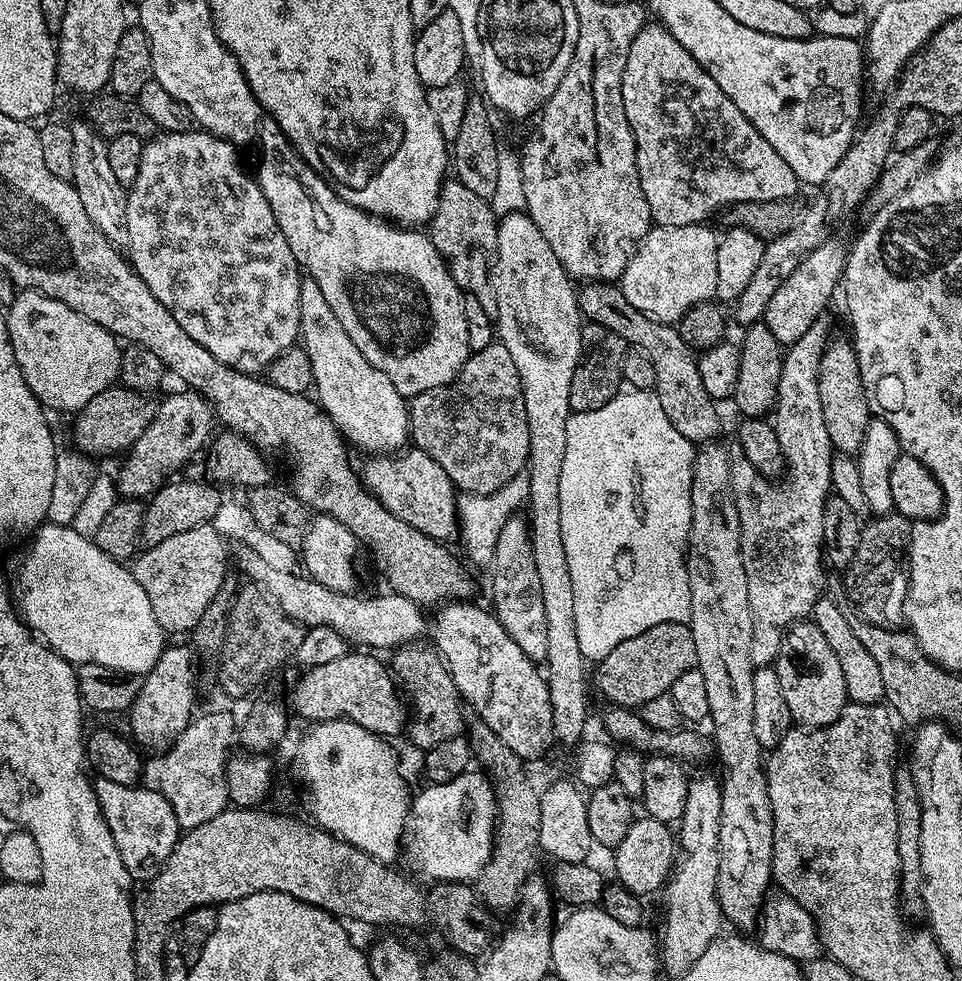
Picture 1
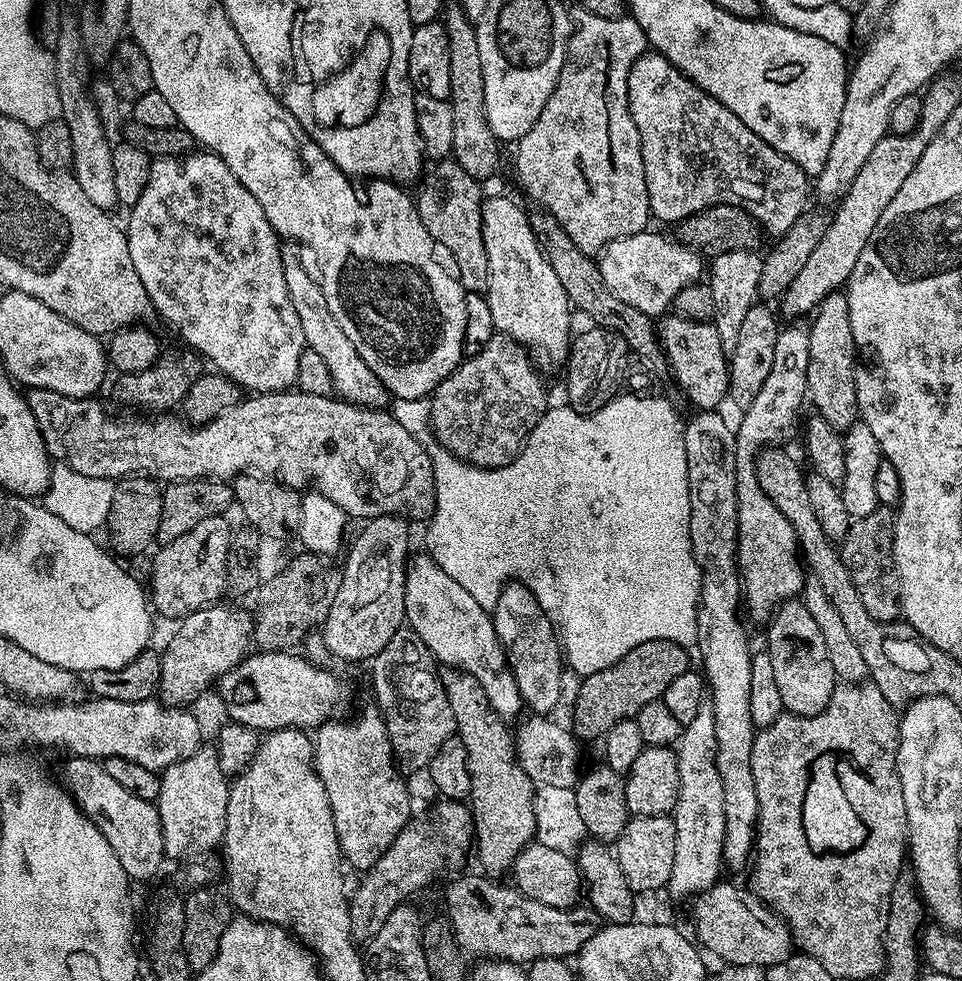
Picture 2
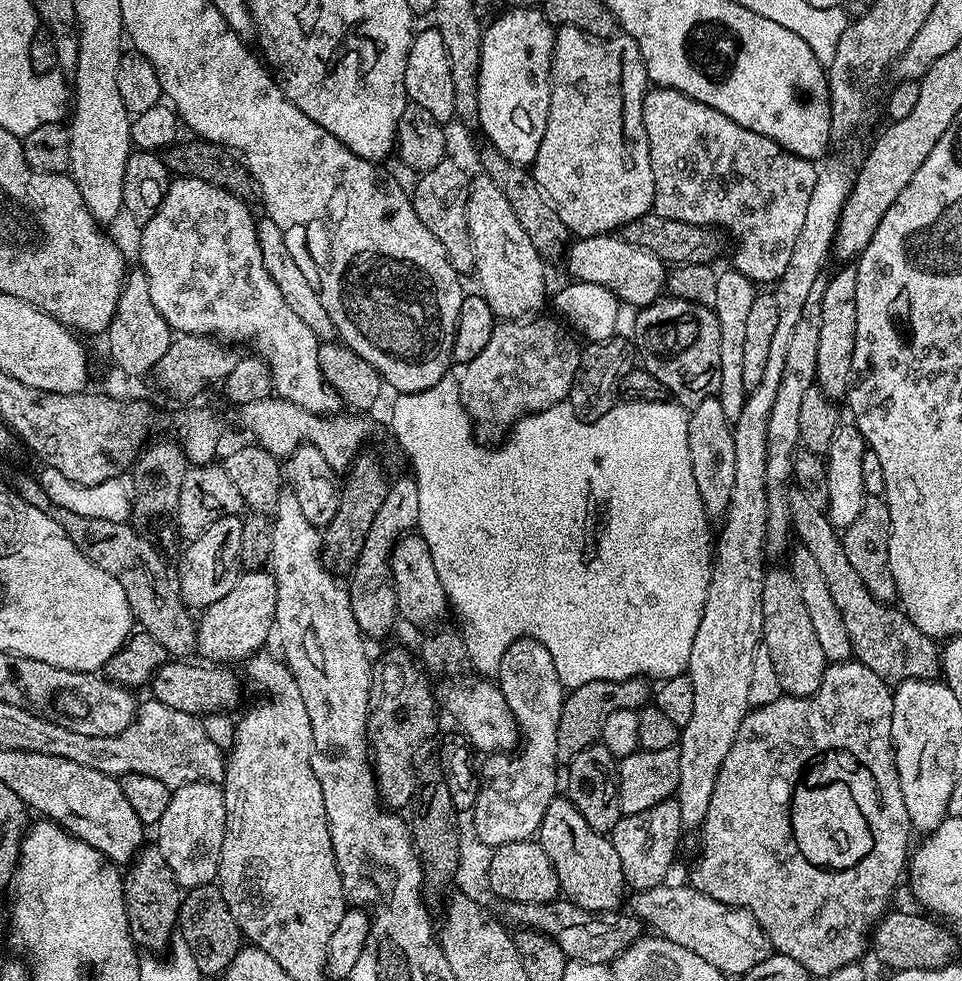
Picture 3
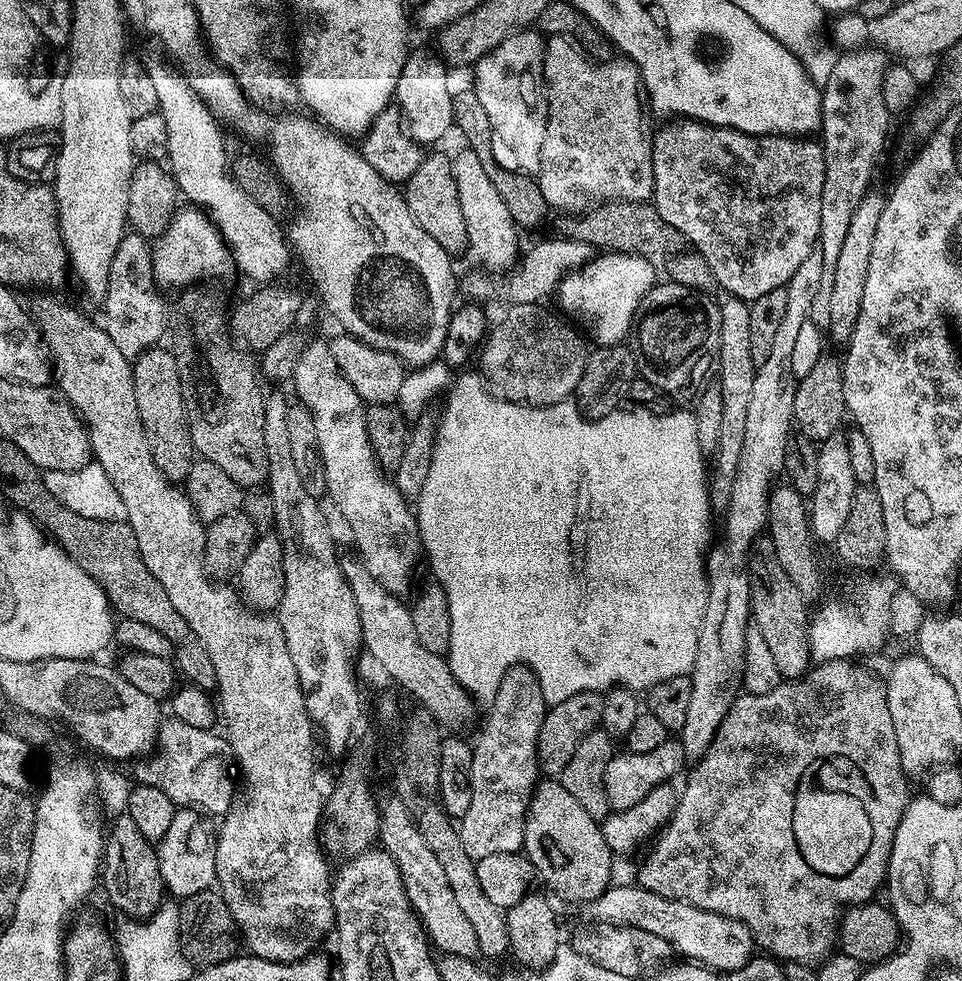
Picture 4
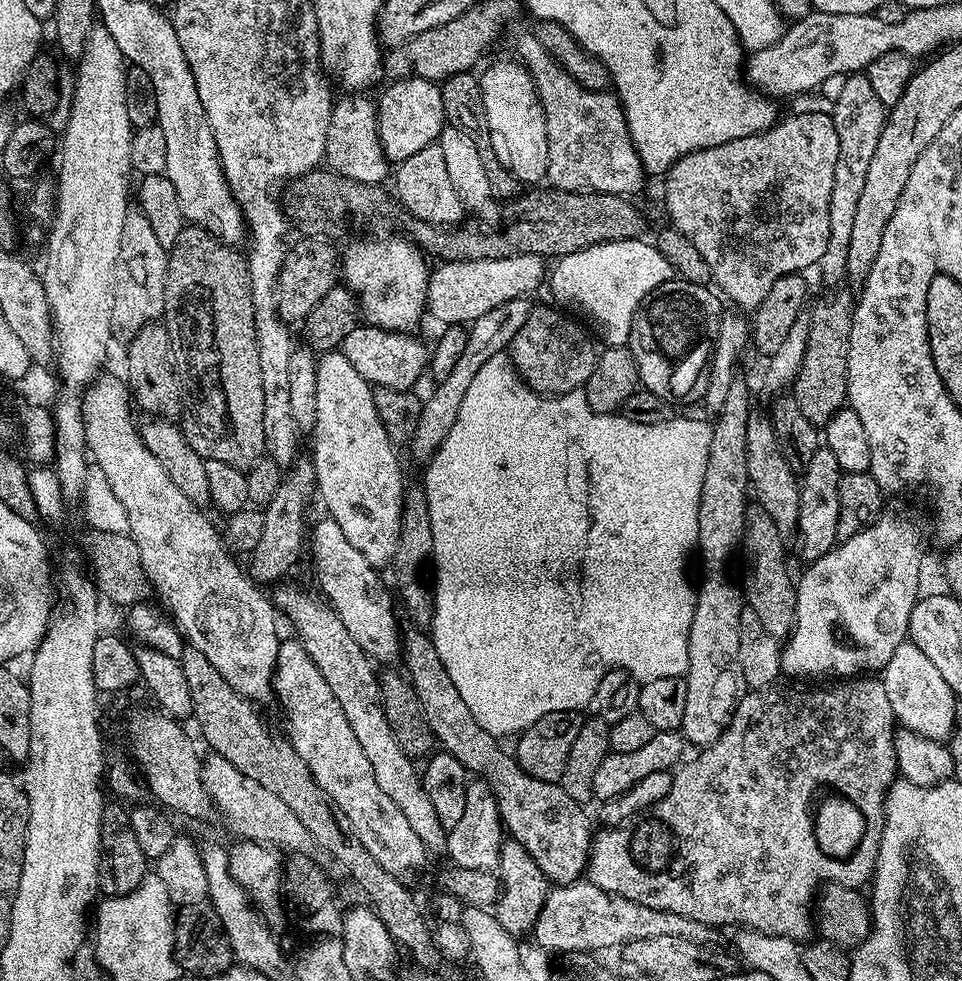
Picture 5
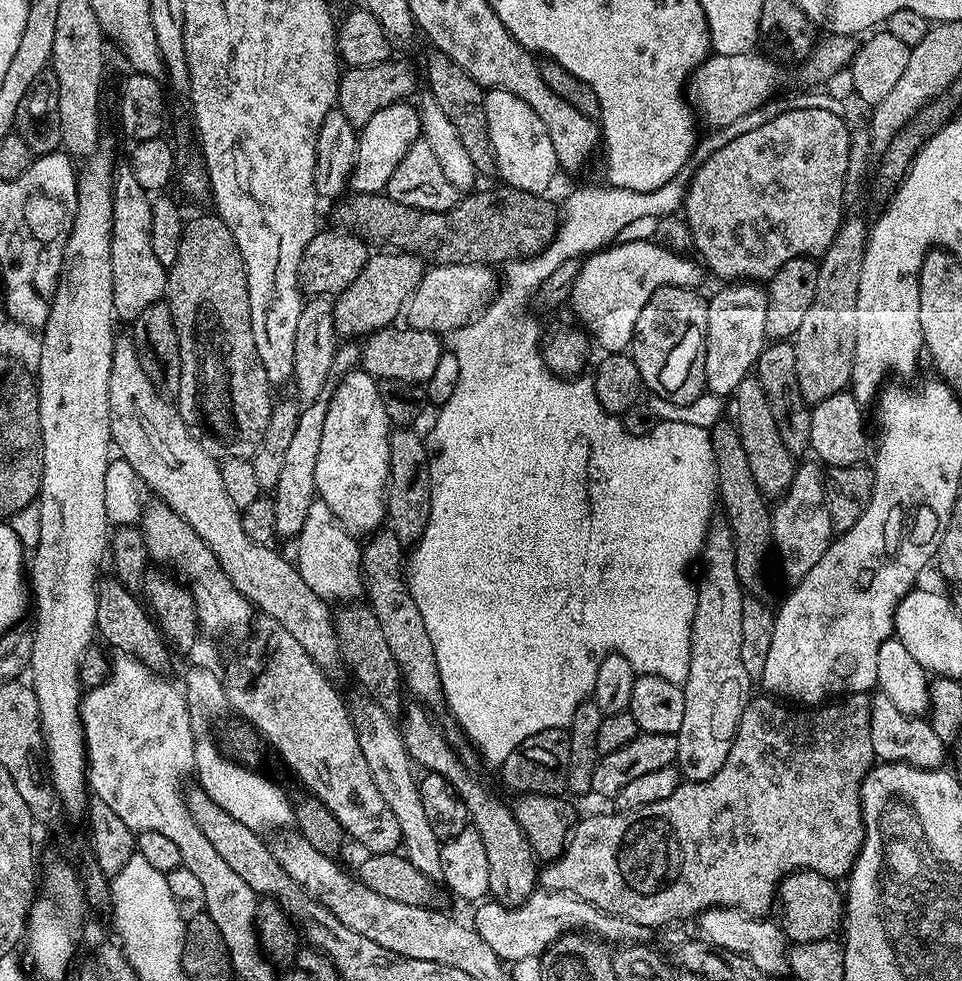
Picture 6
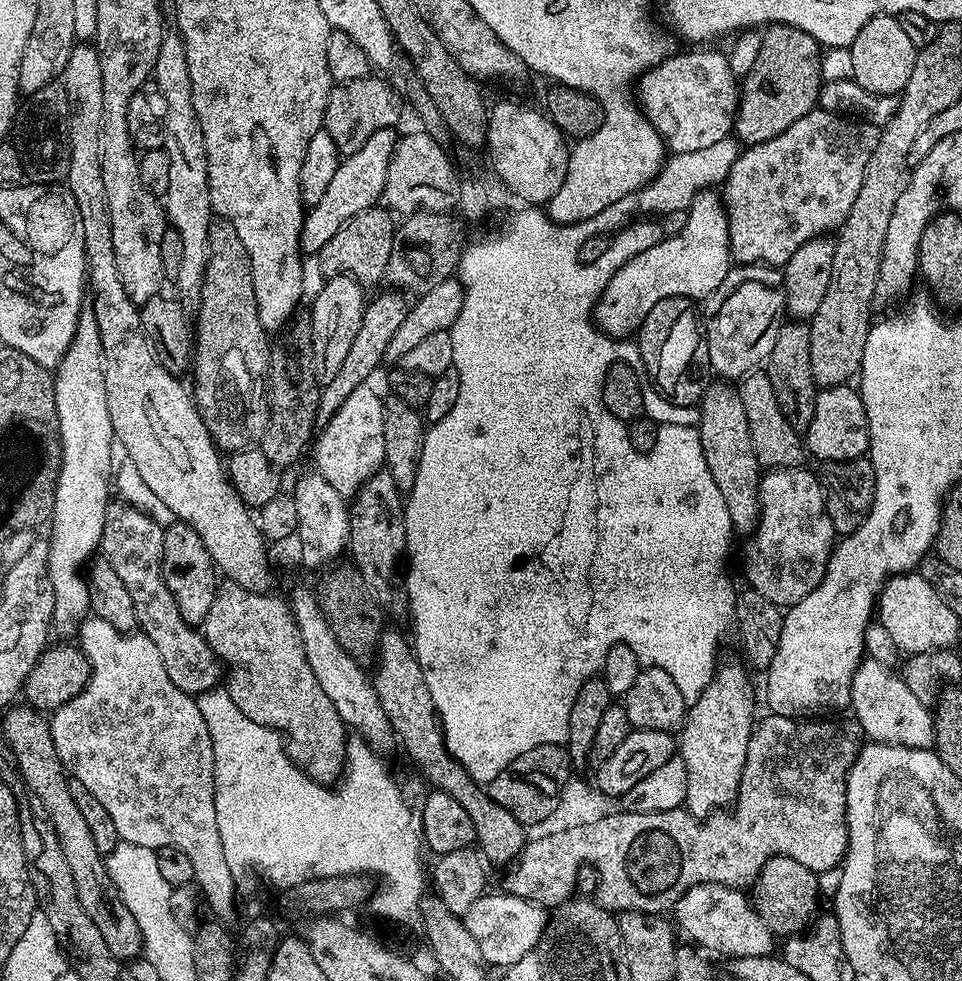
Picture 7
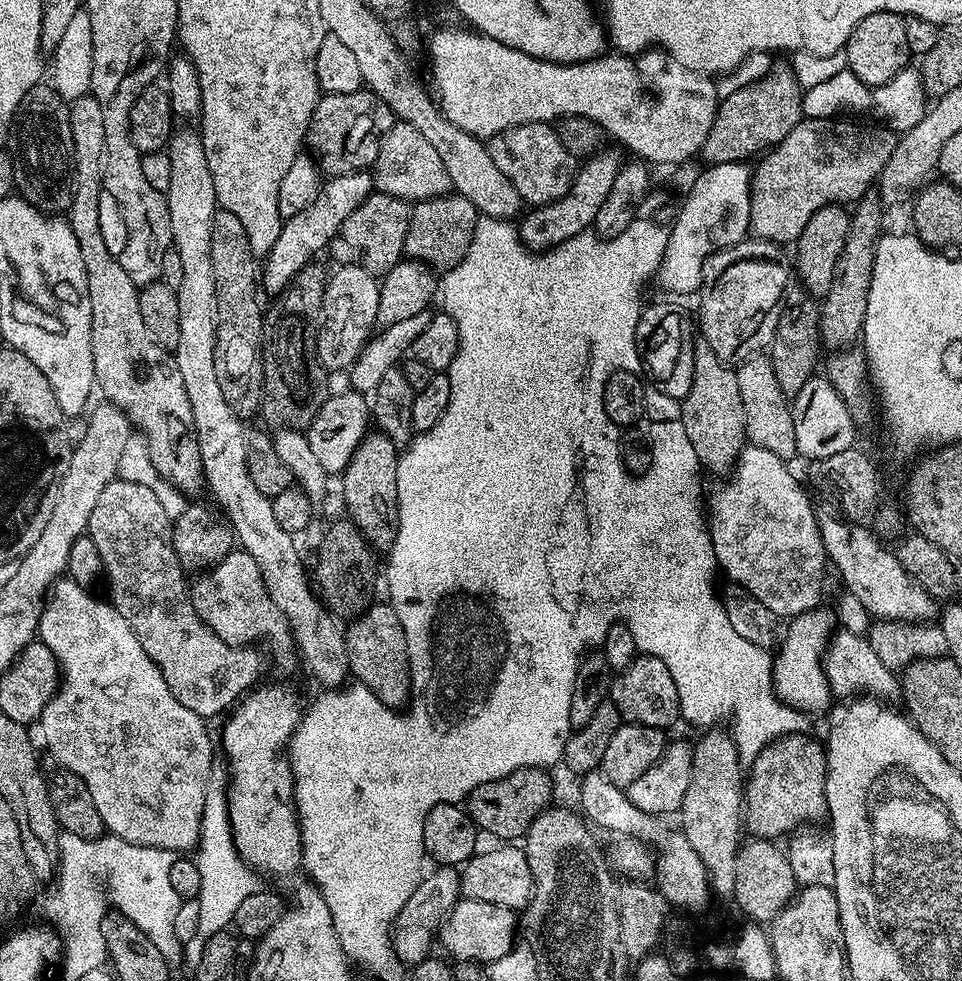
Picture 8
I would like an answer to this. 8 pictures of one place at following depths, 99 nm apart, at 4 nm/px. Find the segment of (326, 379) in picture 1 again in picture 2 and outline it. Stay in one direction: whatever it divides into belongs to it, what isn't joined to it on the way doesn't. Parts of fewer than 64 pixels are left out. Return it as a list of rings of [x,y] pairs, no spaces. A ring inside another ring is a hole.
[[[284,242],[280,245],[282,262],[284,263],[284,277],[286,290],[290,290],[290,302],[294,302],[294,310],[298,314],[298,322],[302,322],[302,334],[307,348],[314,350],[314,354],[322,354],[322,362],[330,370],[330,378],[335,395],[339,399],[347,400],[350,404],[357,404],[361,408],[384,410],[389,407],[390,393],[388,387],[377,378],[374,370],[362,362],[358,350],[354,350],[354,342],[346,338],[342,326],[330,314],[330,306],[326,303],[326,294],[320,288],[319,279],[296,257],[297,245]]]

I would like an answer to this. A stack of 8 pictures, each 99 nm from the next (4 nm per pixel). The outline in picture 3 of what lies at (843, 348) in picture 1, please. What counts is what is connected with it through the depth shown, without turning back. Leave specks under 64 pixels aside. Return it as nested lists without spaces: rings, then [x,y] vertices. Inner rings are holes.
[[[840,266],[836,273],[828,276],[821,306],[815,383],[828,397],[839,401],[847,395],[851,384],[854,342],[858,334],[858,274],[855,267]]]

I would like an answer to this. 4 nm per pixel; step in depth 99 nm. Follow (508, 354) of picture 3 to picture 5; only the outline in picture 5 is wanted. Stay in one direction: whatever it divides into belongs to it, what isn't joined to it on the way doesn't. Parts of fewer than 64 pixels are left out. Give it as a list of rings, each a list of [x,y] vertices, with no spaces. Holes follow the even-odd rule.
[[[536,306],[531,309],[526,322],[512,339],[510,359],[529,388],[545,396],[561,396],[583,389],[587,384],[590,374],[594,374],[598,348],[570,317],[563,316],[568,314],[552,308]]]

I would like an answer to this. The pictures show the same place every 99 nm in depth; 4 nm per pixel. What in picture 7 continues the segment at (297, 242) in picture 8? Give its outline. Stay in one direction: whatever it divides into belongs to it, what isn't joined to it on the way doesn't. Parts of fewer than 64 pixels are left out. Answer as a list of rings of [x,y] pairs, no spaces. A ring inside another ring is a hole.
[[[379,128],[377,132],[370,134],[370,138],[366,138],[366,142],[362,142],[353,156],[341,159],[338,170],[334,170],[334,178],[330,178],[330,186],[326,186],[326,194],[322,194],[322,198],[318,198],[318,202],[307,209],[300,231],[300,247],[305,253],[318,254],[345,222],[381,203],[397,139],[397,133],[393,129]]]

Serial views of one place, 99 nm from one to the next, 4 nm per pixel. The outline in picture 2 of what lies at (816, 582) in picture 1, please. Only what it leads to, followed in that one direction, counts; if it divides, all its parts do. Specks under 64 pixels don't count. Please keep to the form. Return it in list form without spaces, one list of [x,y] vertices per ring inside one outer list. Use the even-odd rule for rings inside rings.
[[[755,468],[742,470],[736,475],[736,517],[740,527],[736,539],[736,559],[746,593],[746,608],[754,619],[768,622],[784,601],[803,593],[806,568],[802,563],[800,544],[786,514],[782,514],[782,510],[766,498],[762,486],[758,486]]]

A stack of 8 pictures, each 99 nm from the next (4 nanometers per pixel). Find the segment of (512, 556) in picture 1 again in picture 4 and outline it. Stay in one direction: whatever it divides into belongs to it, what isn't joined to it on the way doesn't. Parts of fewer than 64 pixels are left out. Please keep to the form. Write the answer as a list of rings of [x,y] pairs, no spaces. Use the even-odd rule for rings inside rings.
[[[523,666],[511,668],[502,678],[496,696],[490,702],[492,713],[484,724],[484,733],[472,744],[470,762],[470,806],[466,814],[459,817],[458,829],[462,846],[474,861],[488,854],[519,853],[524,847],[524,816],[528,813],[528,802],[541,779],[540,763],[536,757],[538,730],[544,721],[546,705],[544,695],[536,681],[536,675]]]

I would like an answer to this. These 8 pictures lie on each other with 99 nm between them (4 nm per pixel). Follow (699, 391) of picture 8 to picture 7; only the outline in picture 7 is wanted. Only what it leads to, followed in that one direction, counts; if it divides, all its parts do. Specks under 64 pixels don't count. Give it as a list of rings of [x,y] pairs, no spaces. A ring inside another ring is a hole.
[[[728,382],[709,383],[700,399],[698,411],[702,452],[706,454],[710,474],[726,502],[726,510],[730,510],[732,527],[751,533],[760,519],[762,465],[757,462],[754,446],[750,442],[750,426],[746,422],[746,410],[742,407],[739,391]]]

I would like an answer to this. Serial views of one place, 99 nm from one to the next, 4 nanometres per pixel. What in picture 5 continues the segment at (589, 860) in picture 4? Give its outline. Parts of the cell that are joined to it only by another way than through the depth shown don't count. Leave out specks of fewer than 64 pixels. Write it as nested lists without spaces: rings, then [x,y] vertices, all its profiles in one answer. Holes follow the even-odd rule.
[[[415,626],[409,629],[409,632],[407,629],[402,636],[402,665],[404,664],[405,668],[403,671],[418,694],[418,702],[422,702],[422,714],[426,714],[426,720],[430,722],[430,730],[436,735],[439,747],[454,754],[454,758],[462,762],[468,773],[482,778],[484,783],[492,787],[507,835],[526,846],[526,854],[530,854],[530,858],[538,862],[538,870],[542,870],[542,874],[546,874],[553,885],[575,884],[585,875],[594,839],[594,827],[592,828],[587,814],[584,813],[587,812],[585,805],[574,802],[574,798],[570,798],[570,794],[566,794],[566,790],[559,784],[542,782],[538,778],[526,775],[517,764],[515,755],[508,753],[507,756],[500,749],[501,741],[486,734],[486,730],[478,726],[474,714],[470,714],[466,702],[462,702],[462,694],[458,694],[454,682],[450,682],[450,674],[446,674],[446,666],[442,666],[442,658],[438,658],[438,650],[431,635]]]

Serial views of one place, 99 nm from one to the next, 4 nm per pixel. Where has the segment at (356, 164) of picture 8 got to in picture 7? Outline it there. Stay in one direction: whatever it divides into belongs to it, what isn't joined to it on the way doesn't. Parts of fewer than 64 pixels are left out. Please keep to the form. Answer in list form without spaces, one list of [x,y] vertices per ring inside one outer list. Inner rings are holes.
[[[369,74],[354,78],[353,81],[337,83],[332,89],[324,115],[324,128],[332,135],[336,148],[344,156],[353,156],[362,142],[366,142],[366,138],[370,138],[370,134],[379,128],[393,129],[404,112],[399,94],[380,76],[383,75]]]

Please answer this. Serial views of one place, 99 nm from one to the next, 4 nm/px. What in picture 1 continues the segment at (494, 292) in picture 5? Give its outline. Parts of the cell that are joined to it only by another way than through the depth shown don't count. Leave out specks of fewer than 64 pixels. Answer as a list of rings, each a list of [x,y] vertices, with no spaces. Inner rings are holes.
[[[707,223],[690,226],[653,226],[632,253],[618,287],[630,306],[654,322],[675,325],[696,304],[716,296],[718,282],[718,232]]]

